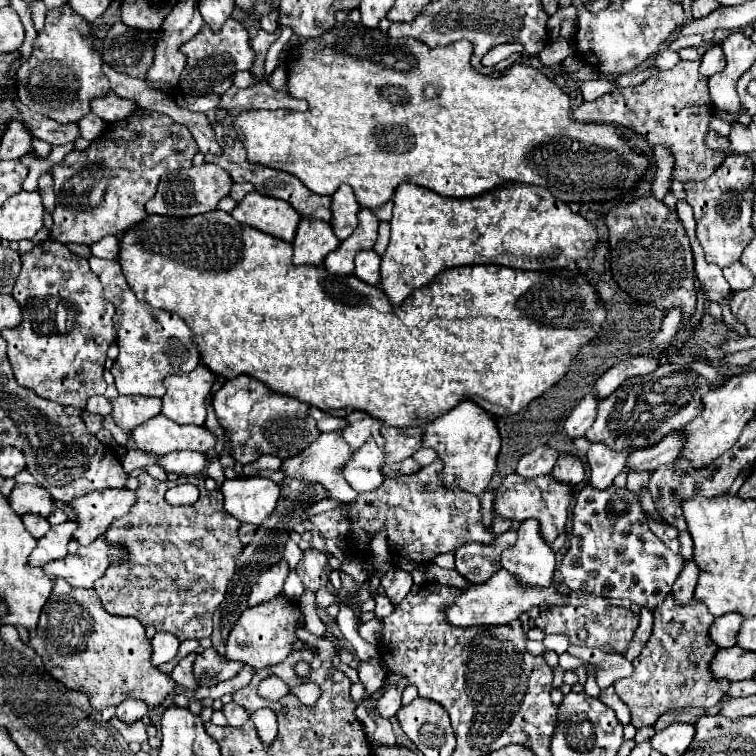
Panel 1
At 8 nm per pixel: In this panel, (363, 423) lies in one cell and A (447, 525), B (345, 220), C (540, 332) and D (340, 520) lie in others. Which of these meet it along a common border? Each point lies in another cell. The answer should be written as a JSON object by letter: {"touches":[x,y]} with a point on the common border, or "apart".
{"A":"apart","B":"apart","C":{"touches":[366,414]},"D":"apart"}

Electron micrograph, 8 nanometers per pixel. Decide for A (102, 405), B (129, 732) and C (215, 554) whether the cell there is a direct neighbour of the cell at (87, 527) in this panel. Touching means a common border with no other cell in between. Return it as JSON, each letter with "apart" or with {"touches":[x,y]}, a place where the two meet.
{"A":"apart","B":"apart","C":{"touches":[121,515]}}

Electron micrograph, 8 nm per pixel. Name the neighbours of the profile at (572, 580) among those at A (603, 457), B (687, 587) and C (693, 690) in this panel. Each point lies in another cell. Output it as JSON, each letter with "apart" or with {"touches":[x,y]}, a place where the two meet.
{"A":{"touches":[598,489]},"B":{"touches":[677,577]},"C":{"touches":[662,603]}}

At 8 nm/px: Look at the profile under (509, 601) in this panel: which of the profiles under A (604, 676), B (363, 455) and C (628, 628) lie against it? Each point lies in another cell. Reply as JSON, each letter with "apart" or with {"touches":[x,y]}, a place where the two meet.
{"A":"apart","B":"apart","C":{"touches":[556,602]}}

